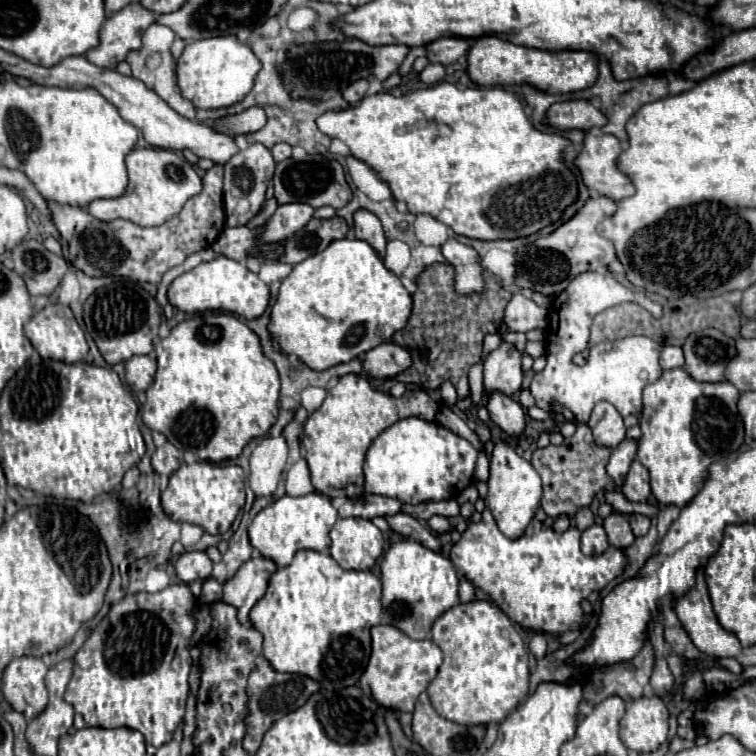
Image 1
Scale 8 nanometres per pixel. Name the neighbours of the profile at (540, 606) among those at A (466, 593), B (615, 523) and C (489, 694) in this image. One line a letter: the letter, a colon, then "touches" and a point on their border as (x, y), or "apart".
A: touches (470, 581)
B: touches (616, 547)
C: touches (504, 612)

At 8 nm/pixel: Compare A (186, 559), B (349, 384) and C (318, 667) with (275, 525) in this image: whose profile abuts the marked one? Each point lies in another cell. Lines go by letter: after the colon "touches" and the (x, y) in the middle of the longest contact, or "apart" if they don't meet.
A: apart
B: touches (325, 494)
C: touches (300, 550)

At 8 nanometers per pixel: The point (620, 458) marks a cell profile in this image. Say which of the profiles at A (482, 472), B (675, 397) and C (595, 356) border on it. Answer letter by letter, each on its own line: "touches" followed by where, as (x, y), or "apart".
A: apart
B: touches (637, 449)
C: apart

